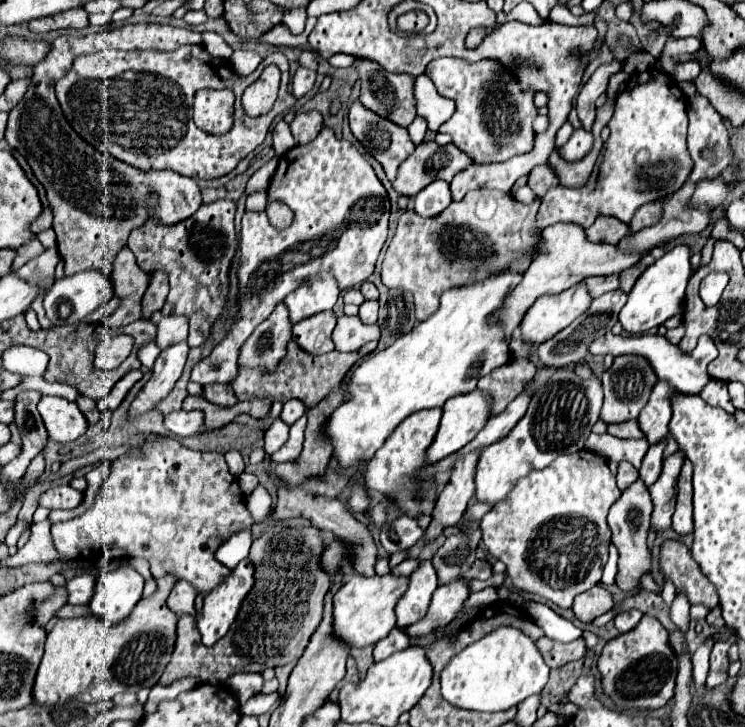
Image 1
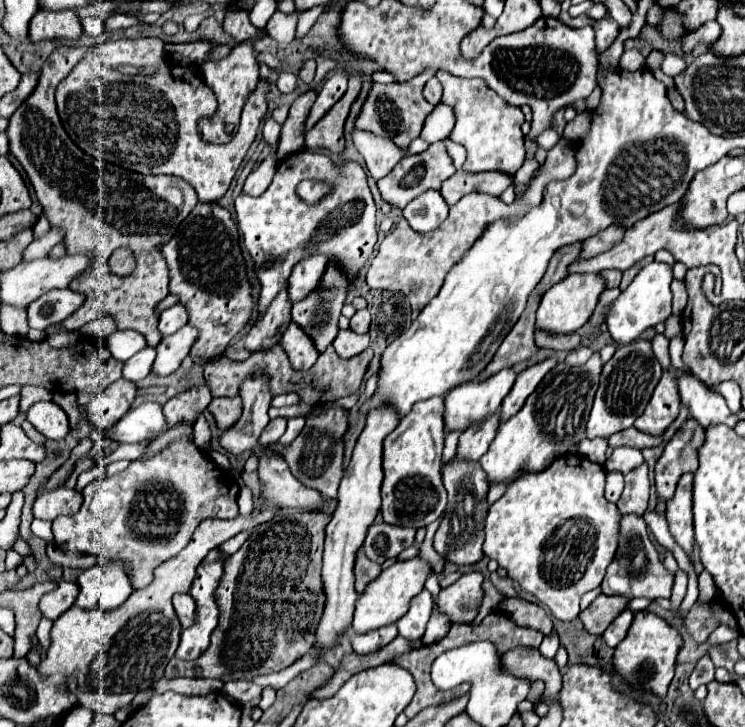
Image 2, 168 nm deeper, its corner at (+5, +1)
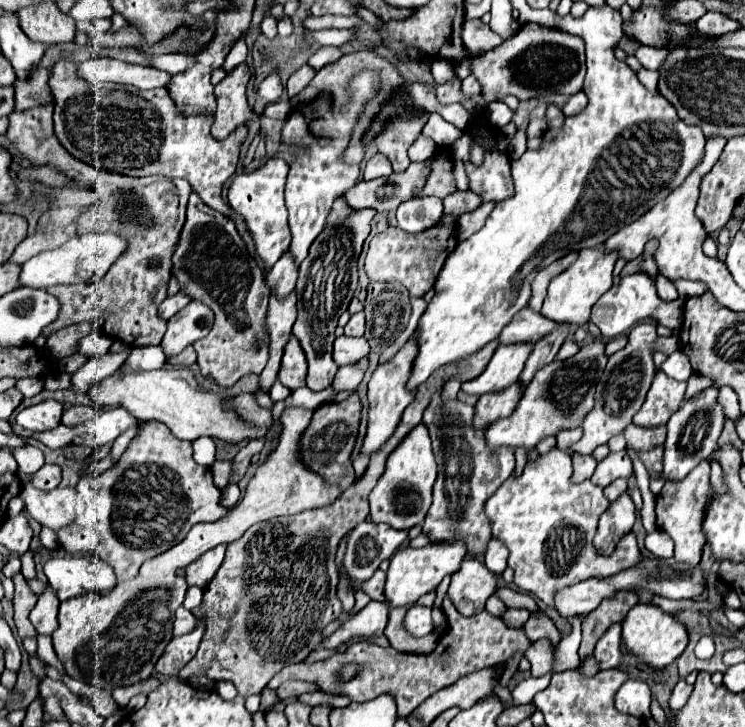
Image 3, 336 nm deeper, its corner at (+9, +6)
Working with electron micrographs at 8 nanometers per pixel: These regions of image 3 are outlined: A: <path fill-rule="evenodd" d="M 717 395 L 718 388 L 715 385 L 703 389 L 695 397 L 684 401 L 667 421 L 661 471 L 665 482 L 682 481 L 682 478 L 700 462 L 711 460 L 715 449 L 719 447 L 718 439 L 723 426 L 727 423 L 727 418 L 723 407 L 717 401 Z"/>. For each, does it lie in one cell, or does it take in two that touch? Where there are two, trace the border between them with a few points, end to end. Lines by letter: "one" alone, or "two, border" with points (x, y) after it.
A: one

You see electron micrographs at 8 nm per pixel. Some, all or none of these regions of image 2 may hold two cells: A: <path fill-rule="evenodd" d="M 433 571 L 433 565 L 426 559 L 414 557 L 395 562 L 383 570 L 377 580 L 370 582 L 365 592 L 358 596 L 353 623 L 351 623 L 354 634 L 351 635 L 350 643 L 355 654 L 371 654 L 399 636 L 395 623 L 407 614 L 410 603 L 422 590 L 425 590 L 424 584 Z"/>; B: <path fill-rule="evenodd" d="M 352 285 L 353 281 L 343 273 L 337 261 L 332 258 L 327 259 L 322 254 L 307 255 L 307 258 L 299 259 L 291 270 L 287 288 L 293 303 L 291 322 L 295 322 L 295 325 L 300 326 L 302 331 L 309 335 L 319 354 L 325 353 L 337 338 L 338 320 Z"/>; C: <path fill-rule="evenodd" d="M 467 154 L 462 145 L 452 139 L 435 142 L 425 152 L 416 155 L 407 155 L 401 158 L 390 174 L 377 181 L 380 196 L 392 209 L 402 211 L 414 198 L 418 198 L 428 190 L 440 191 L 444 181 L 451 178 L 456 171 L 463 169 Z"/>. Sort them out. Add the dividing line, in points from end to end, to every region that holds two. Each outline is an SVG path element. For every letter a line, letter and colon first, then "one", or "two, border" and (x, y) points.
A: two, border (394, 623), (382, 625), (363, 633), (354, 633)
B: two, border (327, 259), (325, 269), (321, 273), (317, 285), (305, 296), (293, 303)
C: two, border (443, 141), (450, 156), (456, 170)

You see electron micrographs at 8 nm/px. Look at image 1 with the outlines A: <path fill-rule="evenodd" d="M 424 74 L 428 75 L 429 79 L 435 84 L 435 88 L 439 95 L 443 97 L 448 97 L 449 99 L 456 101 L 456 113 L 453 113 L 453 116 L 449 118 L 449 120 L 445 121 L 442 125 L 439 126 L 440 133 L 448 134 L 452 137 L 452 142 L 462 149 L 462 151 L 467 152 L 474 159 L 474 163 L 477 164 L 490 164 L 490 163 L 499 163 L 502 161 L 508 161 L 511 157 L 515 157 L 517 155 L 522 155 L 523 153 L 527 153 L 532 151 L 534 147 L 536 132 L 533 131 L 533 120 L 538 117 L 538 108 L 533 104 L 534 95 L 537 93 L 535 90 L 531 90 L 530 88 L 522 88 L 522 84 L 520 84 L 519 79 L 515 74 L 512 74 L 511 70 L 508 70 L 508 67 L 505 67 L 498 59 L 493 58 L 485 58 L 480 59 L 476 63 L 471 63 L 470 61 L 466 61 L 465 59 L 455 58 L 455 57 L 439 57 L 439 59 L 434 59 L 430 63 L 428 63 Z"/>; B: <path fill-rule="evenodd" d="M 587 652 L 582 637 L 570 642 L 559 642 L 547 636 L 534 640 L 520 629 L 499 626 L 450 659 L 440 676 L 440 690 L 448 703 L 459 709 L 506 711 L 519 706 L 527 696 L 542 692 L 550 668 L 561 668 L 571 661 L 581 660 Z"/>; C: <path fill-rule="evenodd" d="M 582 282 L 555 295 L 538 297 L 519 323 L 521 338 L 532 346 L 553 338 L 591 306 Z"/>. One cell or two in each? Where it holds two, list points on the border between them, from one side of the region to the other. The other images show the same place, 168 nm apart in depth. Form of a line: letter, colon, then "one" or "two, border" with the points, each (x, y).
A: one
B: two, border (536, 640), (535, 643), (541, 652), (542, 658), (550, 667)
C: one

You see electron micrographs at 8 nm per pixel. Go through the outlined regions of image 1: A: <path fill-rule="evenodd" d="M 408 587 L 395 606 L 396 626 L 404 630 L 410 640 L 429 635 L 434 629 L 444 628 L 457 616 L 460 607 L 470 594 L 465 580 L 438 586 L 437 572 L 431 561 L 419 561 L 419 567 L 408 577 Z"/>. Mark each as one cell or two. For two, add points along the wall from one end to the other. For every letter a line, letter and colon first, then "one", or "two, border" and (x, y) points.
A: two, border (437, 585), (432, 592), (424, 615), (403, 629)

